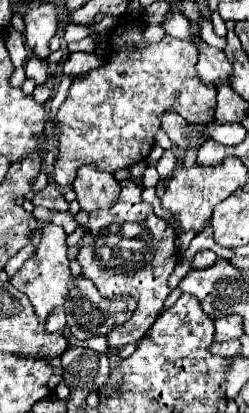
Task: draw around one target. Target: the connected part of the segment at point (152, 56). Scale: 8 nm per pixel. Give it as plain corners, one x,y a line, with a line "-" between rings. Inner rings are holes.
130,16
124,18
128,18
126,24
114,28
110,36
112,54
108,62
76,78
56,114
60,138
52,180
60,188
68,188
76,178
76,170
84,164
92,164
102,172
116,172
142,162
152,150
160,118
168,110
178,112
192,124
214,120
216,88
196,76
196,44
170,36
164,36
158,44
144,44
140,22

